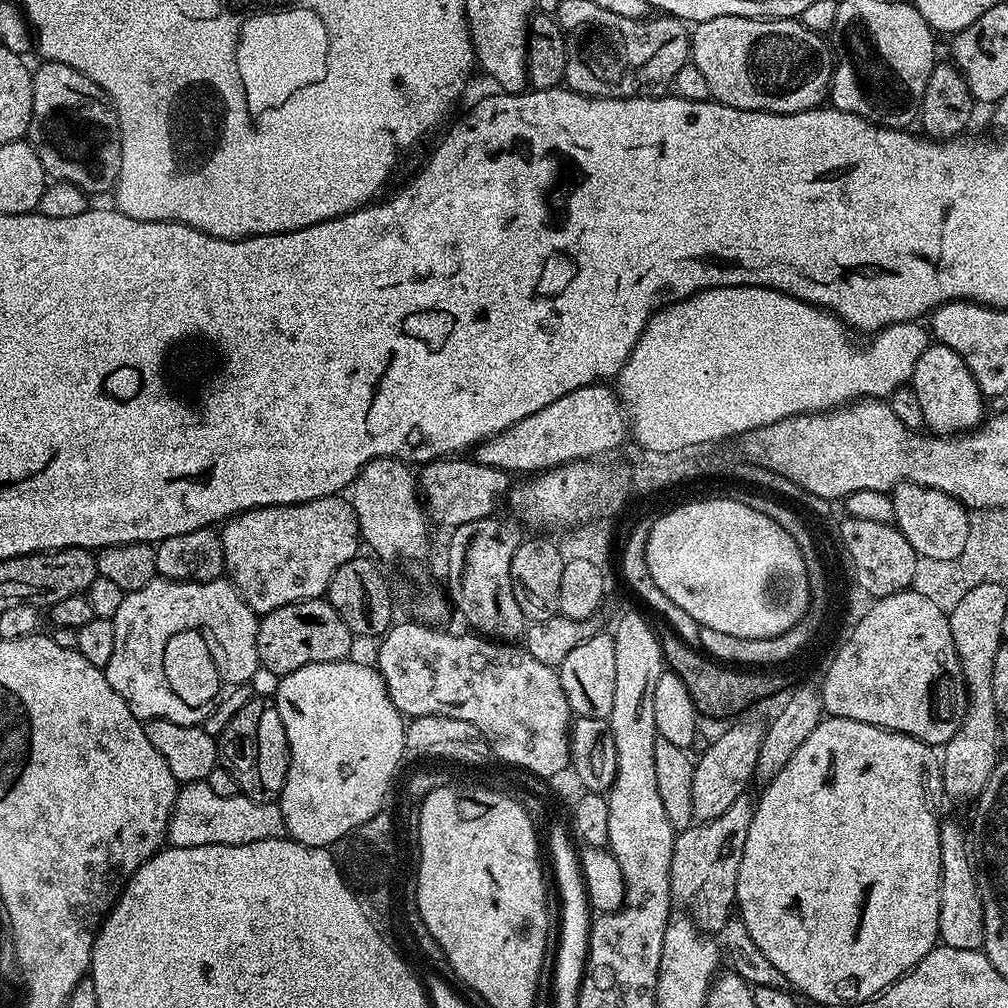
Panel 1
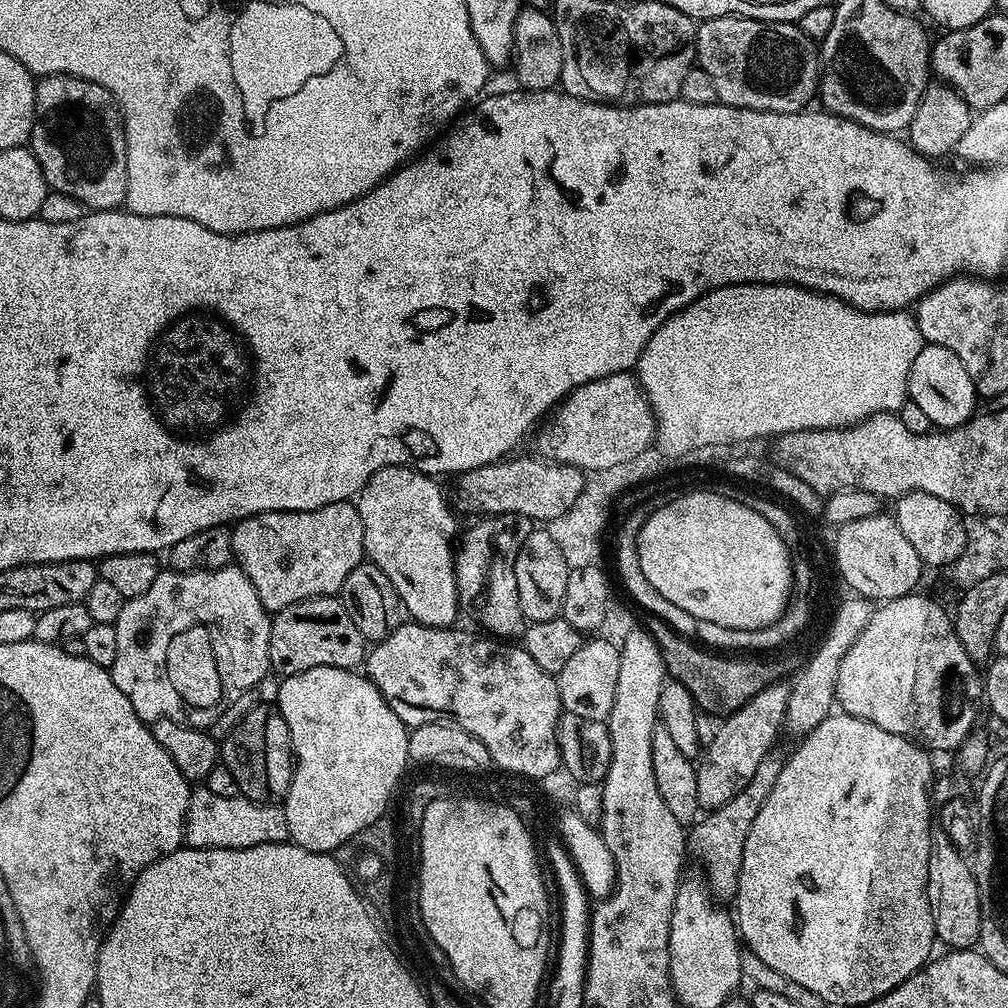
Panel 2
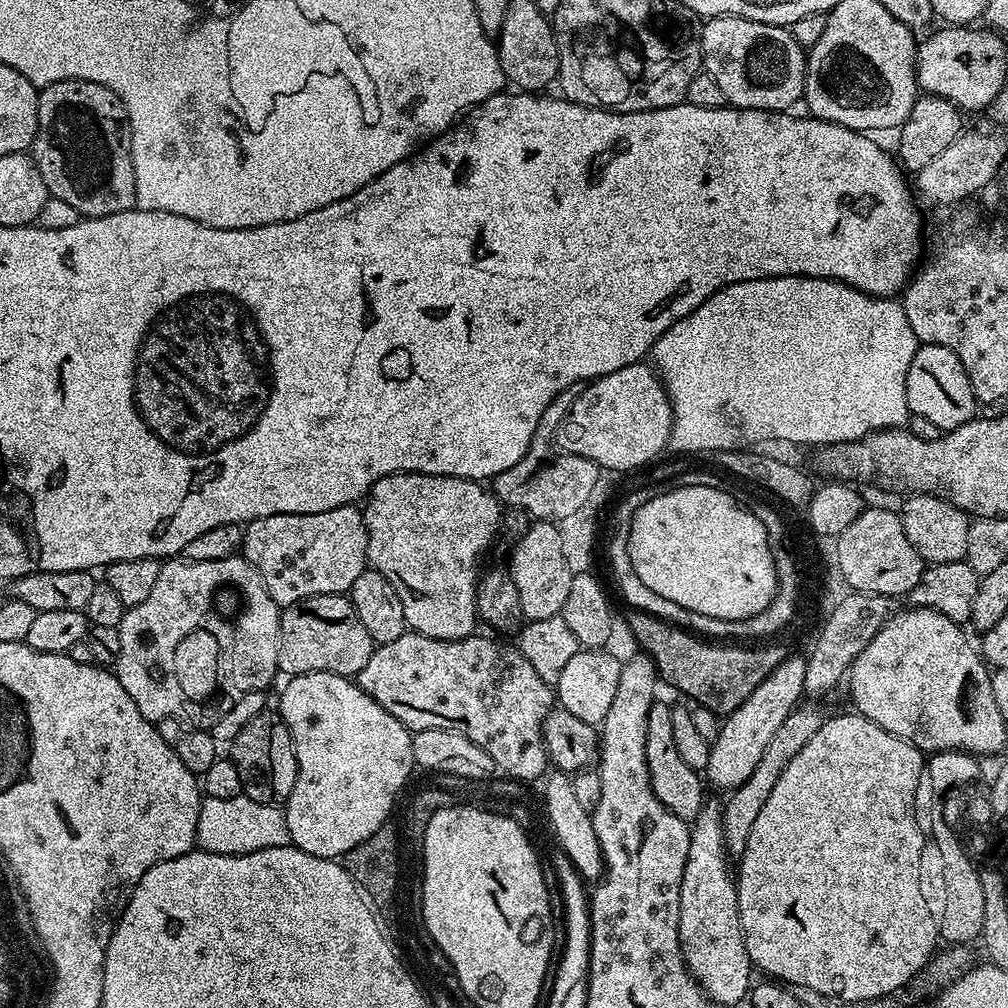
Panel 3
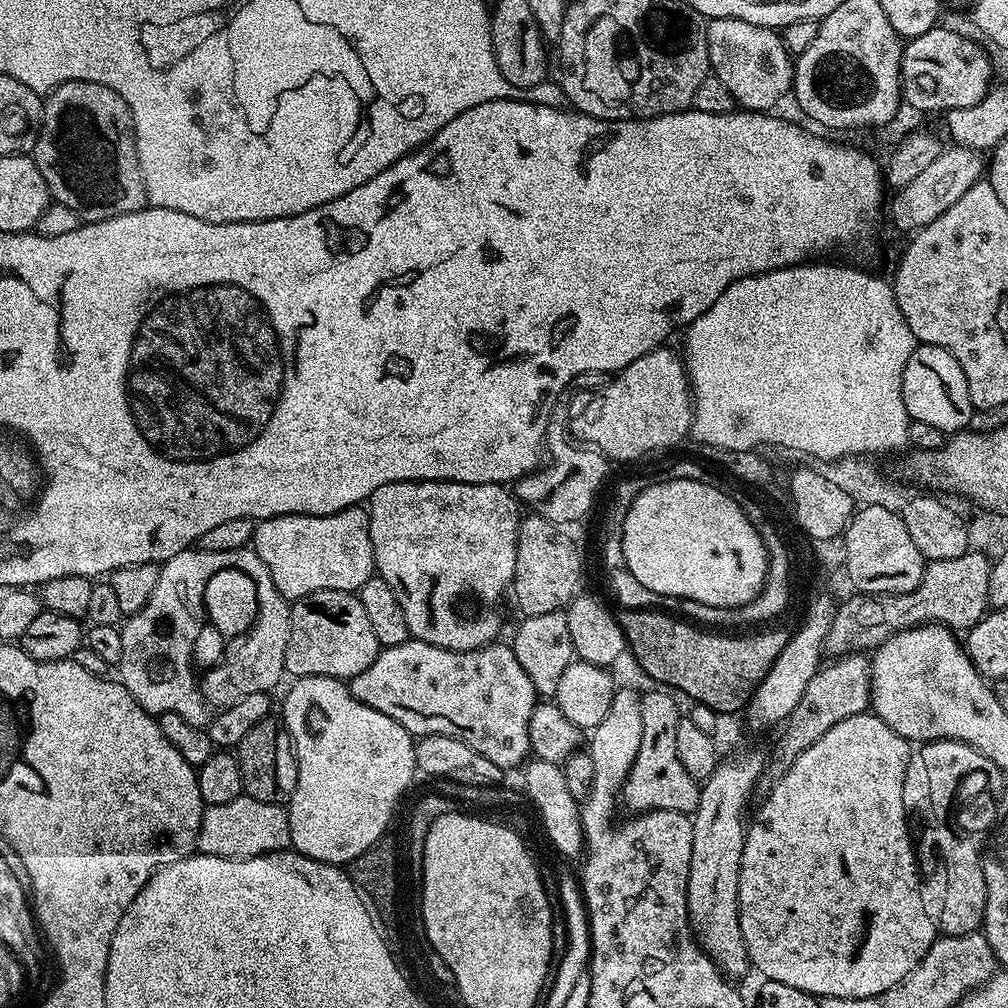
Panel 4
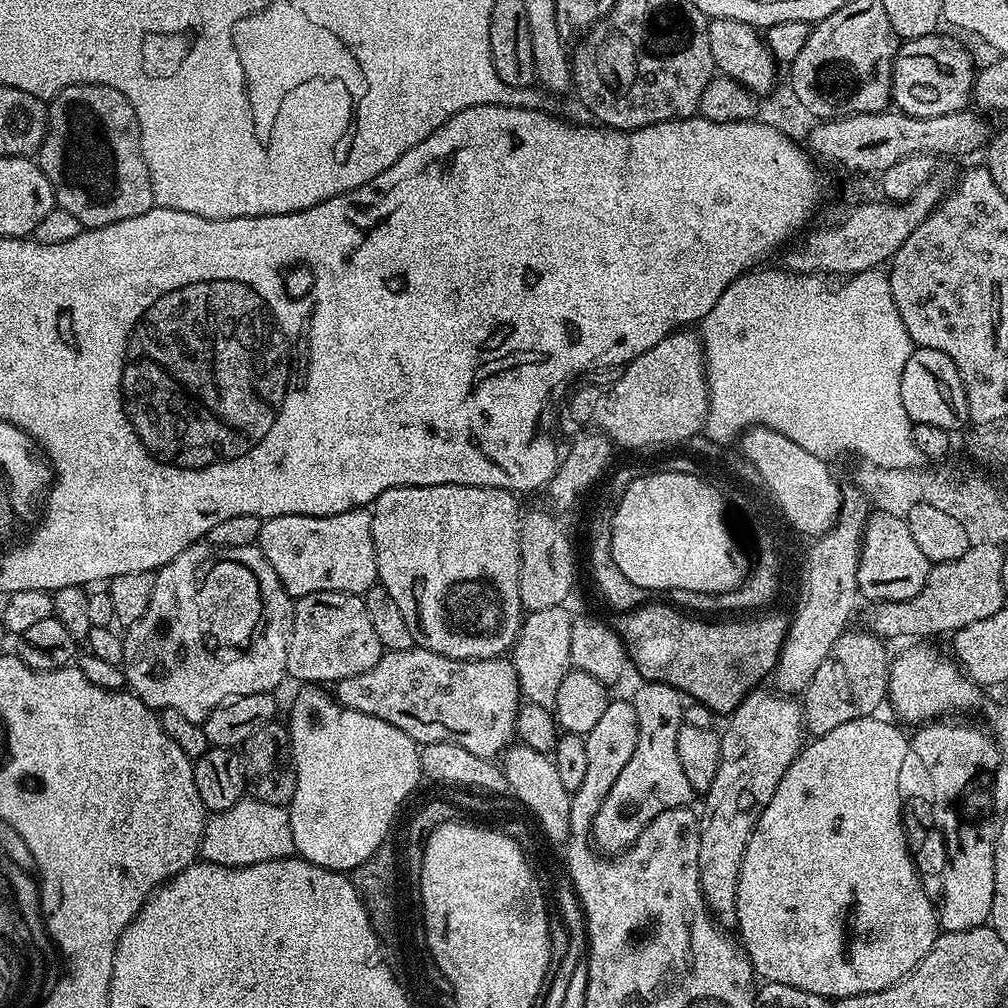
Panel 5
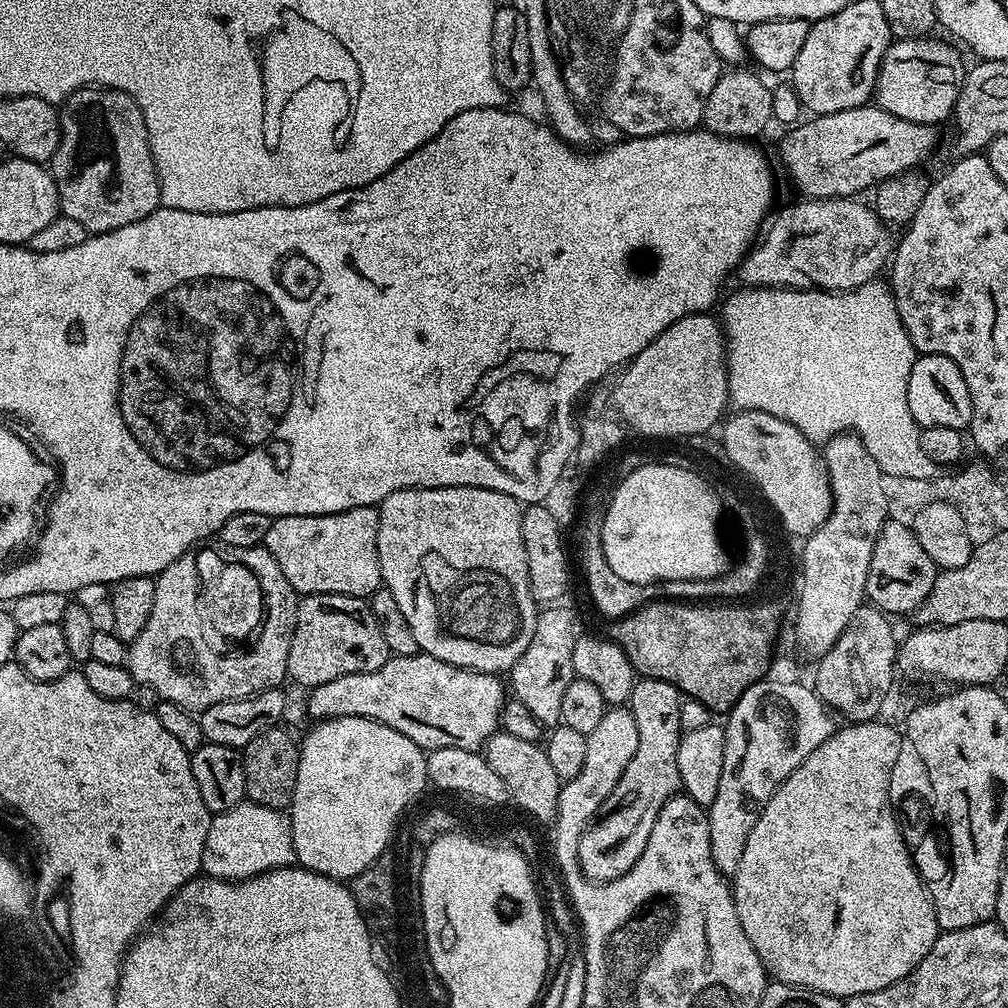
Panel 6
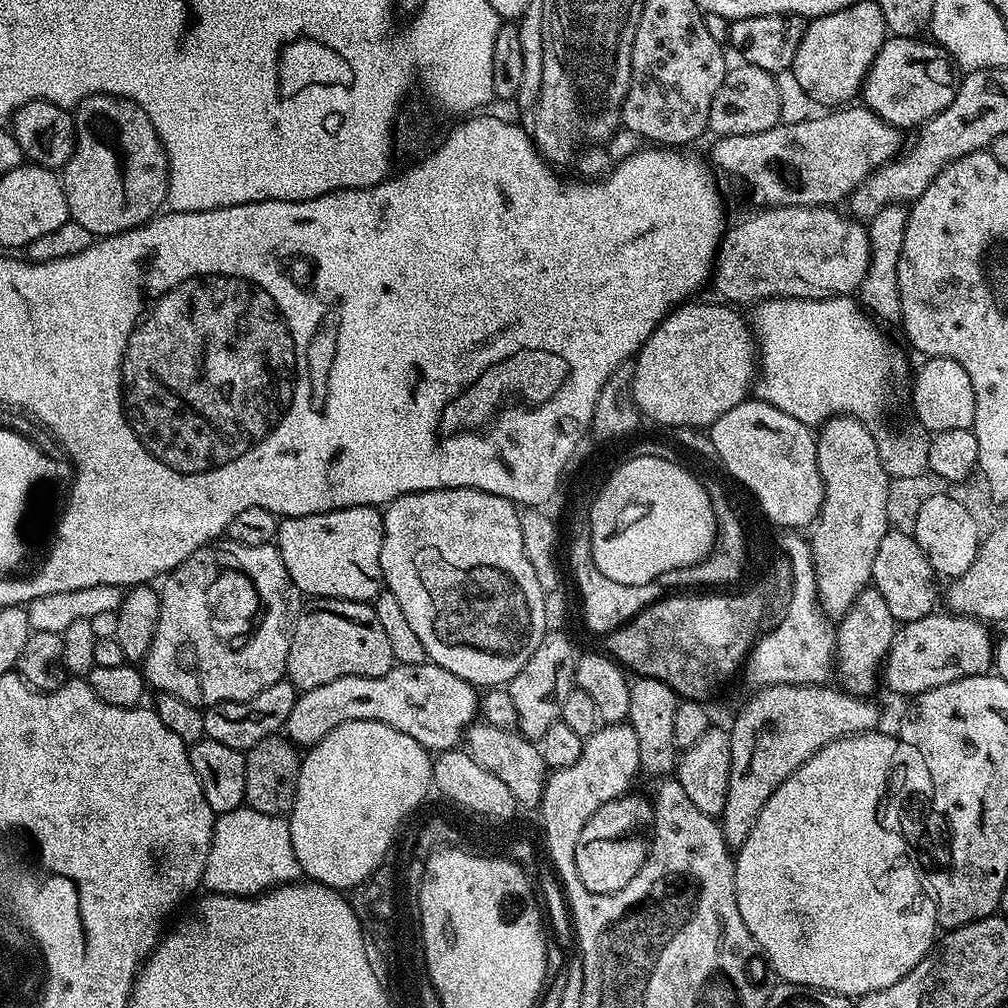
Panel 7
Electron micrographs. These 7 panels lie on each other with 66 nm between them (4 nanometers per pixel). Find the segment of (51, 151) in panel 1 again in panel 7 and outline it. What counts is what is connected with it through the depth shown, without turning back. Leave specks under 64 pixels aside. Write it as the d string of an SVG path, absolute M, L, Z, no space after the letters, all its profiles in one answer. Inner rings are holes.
M93 92L91 96L85 96L77 103L74 109L74 123L76 125L76 146L72 150L72 157L62 169L62 183L68 203L69 217L74 222L78 222L78 226L86 226L86 230L90 230L93 238L103 238L117 236L119 232L136 228L139 224L144 224L157 215L165 207L168 198L168 155L154 130L154 122L146 118L146 110L142 110L142 106L138 106L133 100L125 100L123 96L107 96L105 92Z

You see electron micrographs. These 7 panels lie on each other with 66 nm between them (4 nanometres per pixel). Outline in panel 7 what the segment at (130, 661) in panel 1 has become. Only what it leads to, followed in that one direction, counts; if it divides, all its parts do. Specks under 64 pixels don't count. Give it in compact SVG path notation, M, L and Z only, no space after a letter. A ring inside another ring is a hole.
M224 538L219 542L213 542L206 546L202 546L198 550L194 550L194 554L190 554L190 558L186 558L186 562L182 562L174 571L163 577L158 591L160 593L158 630L154 630L154 642L150 642L150 650L144 656L142 661L142 671L144 673L145 681L147 681L151 687L153 684L153 686L156 687L155 691L157 693L165 692L166 694L174 694L178 698L182 698L182 702L190 702L194 707L203 710L208 708L211 704L217 704L222 700L249 700L254 694L266 690L266 686L274 686L274 682L285 679L288 671L288 655L290 654L292 631L294 630L296 619L298 618L298 614L302 607L302 594L294 586L294 582L290 578L290 574L282 562L280 551L276 549L275 543L270 543L266 546L242 546L241 544L233 544L231 540ZM260 618L262 618L262 622L264 622L262 626L264 626L266 630L262 630L262 634L256 636L256 642L250 644L250 648L246 648L246 650L250 650L250 652L258 652L258 650L260 650L260 644L266 640L266 646L264 646L264 648L266 648L266 654L264 654L264 656L244 656L244 658L246 658L246 660L242 660L244 666L240 666L240 668L232 668L232 672L228 672L228 674L220 672L220 668L214 670L214 664L210 666L210 644L214 644L214 642L220 640L220 634L222 634L220 624L226 624L226 622L232 620L232 624L236 624L236 626L240 624L242 630L244 630L244 622L250 622L250 620L260 622Z

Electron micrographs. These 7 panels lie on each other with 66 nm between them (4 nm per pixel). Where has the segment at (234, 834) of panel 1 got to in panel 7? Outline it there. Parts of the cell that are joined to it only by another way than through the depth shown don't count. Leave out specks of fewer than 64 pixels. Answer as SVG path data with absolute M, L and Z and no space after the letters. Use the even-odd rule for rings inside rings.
M247 806L221 812L216 816L202 881L209 893L251 898L269 892L271 888L278 888L281 884L299 881L301 876L288 820L284 816L262 814Z

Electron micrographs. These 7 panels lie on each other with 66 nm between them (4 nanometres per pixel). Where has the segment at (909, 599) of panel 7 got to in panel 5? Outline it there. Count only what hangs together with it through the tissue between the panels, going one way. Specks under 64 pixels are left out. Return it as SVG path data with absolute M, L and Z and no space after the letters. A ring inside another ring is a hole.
M873 511L868 517L868 524L864 527L864 536L860 546L860 561L858 562L858 586L860 587L860 596L868 602L879 602L881 600L909 600L914 598L914 594L918 594L918 590L922 590L922 586L928 577L930 561L926 558L926 554L922 554L922 549L918 547L918 542L914 542L914 534L910 534L910 526L907 519L895 517L893 514L884 513L882 511Z

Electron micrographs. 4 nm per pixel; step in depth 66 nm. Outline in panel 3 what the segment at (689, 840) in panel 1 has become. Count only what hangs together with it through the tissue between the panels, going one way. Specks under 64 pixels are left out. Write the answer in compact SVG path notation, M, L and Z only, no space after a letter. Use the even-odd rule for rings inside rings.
M801 703L786 718L786 722L782 722L778 730L774 730L774 738L770 738L770 746L766 746L758 766L754 766L754 774L750 774L750 778L742 782L742 786L731 789L729 796L732 797L722 806L724 839L729 853L743 853L746 842L750 838L750 830L754 830L754 818L758 818L758 810L766 806L766 798L770 798L770 790L774 790L778 778L782 778L782 770L786 770L786 766L790 766L790 758L794 758L794 754L798 754L798 750L802 750L802 746L806 746L806 742L810 742L814 734L818 734L825 719L825 713L820 713L814 705Z

